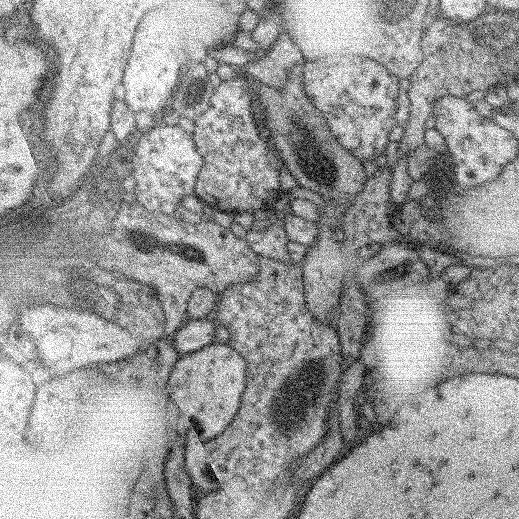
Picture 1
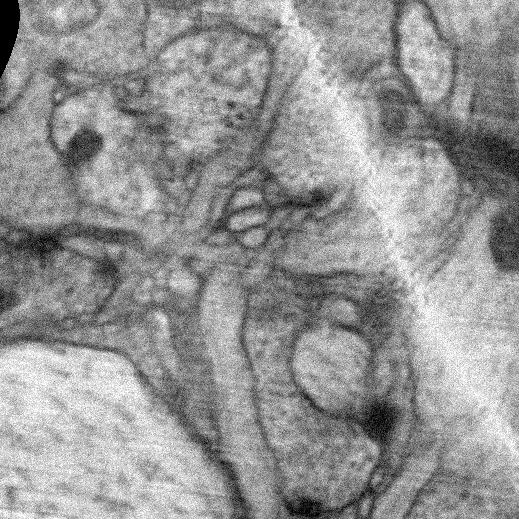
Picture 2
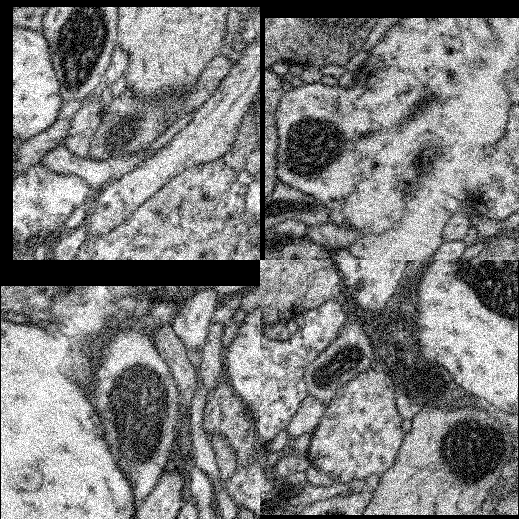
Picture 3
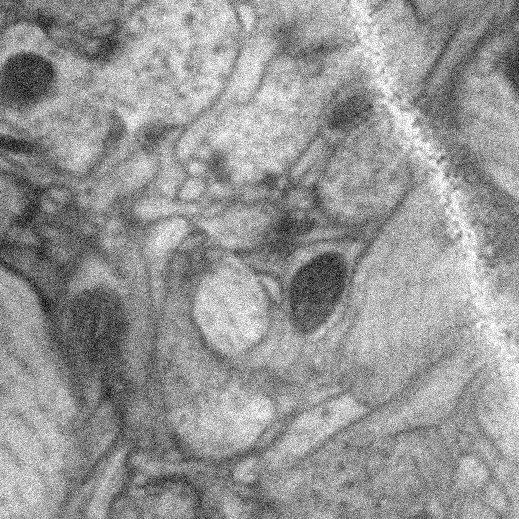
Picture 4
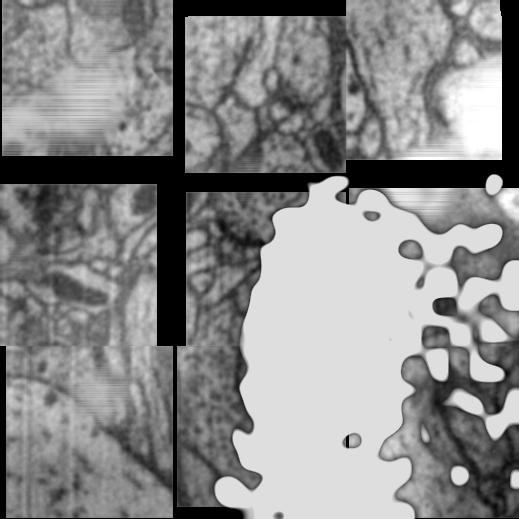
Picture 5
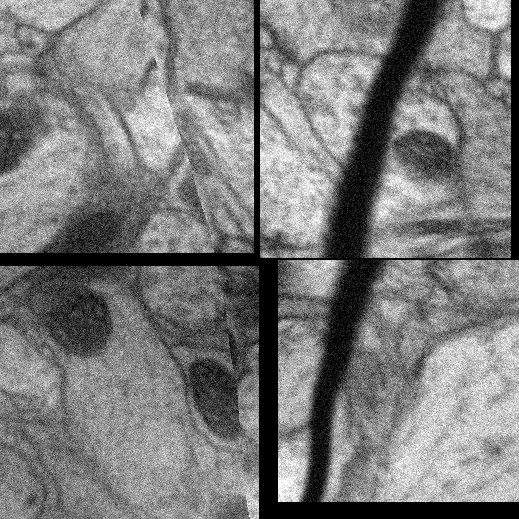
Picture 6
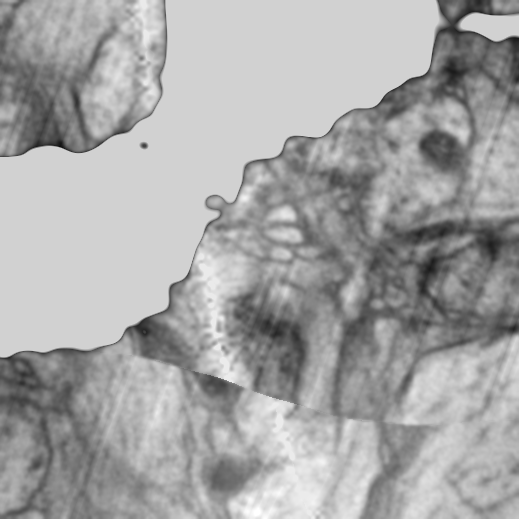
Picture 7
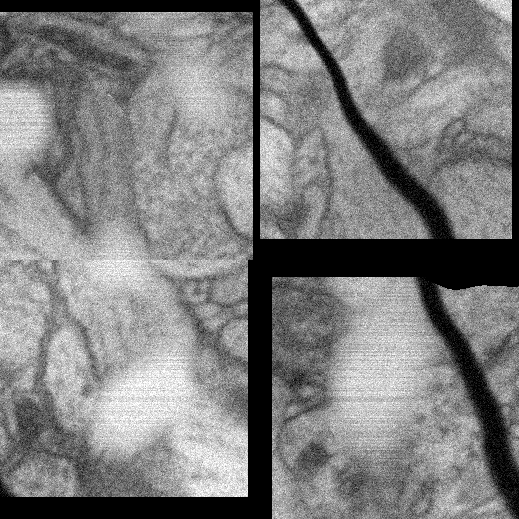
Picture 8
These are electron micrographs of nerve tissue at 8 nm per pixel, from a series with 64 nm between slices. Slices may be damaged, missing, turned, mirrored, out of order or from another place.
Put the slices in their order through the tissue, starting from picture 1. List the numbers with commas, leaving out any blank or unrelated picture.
1, 5, 8, 2, 7, 6, 4, 3

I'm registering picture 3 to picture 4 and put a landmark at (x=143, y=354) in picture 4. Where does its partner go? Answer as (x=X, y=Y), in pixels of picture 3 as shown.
(x=191, y=429)

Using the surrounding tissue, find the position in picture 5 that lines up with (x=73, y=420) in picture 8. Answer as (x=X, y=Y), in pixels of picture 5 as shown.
(x=346, y=119)

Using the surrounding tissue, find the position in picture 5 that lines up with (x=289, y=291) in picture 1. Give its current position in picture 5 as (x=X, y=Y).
(x=213, y=318)

